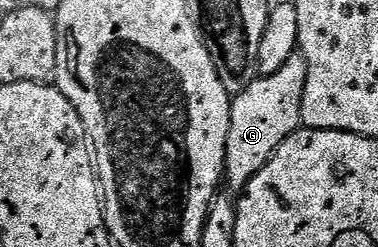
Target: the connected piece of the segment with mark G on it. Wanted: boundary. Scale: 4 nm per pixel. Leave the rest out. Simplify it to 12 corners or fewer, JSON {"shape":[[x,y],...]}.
{"shape":[[297,54],[232,96],[224,176],[247,188],[301,127]]}

